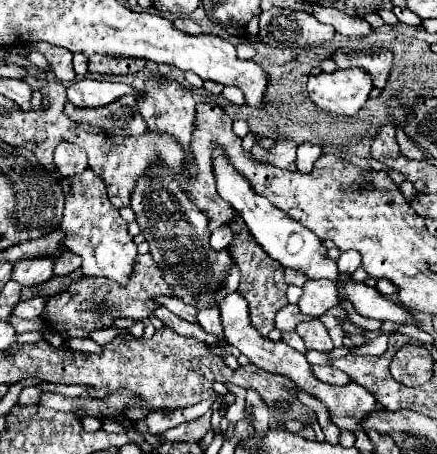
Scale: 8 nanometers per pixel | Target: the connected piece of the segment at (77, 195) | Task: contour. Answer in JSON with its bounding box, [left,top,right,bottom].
[60,167,138,287]

